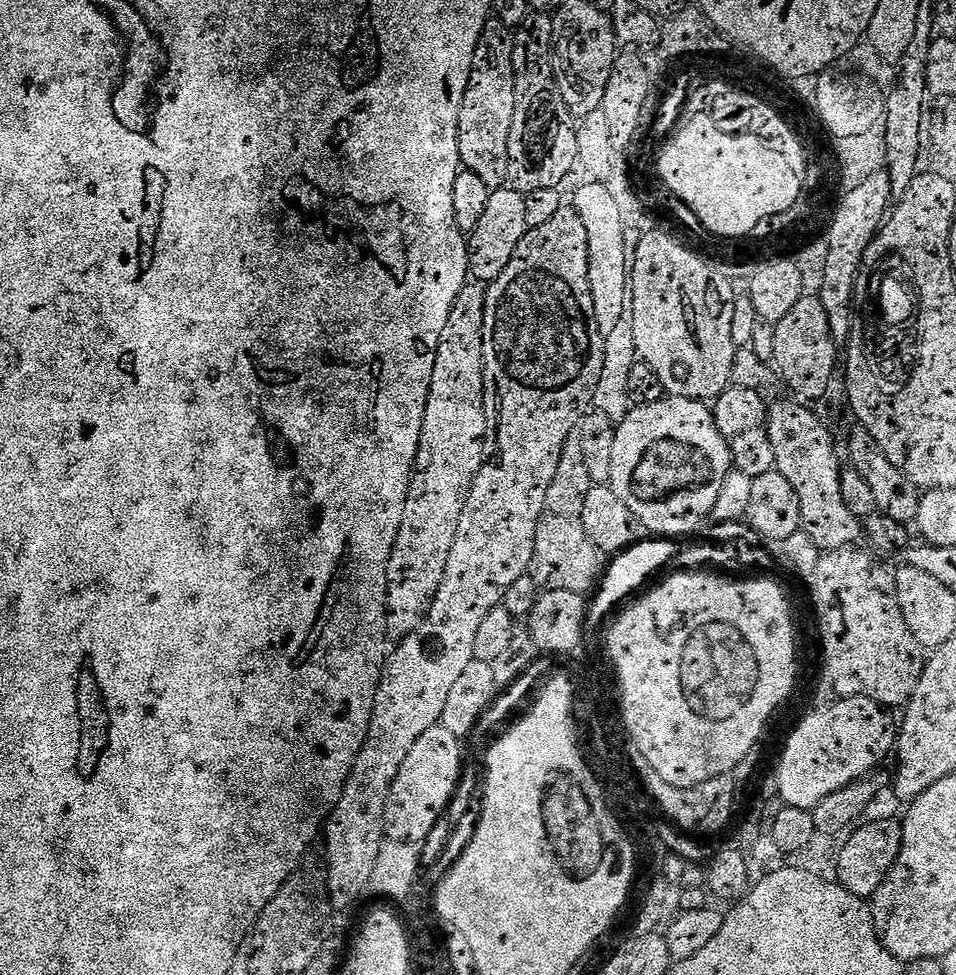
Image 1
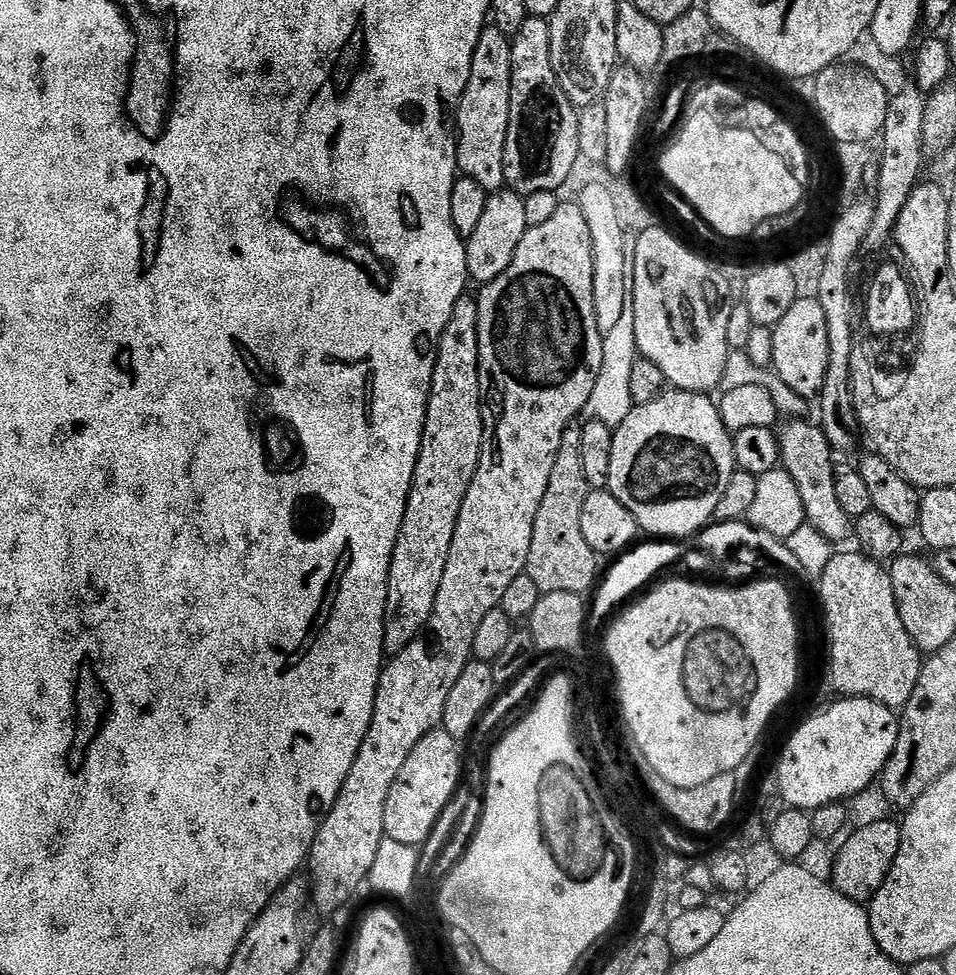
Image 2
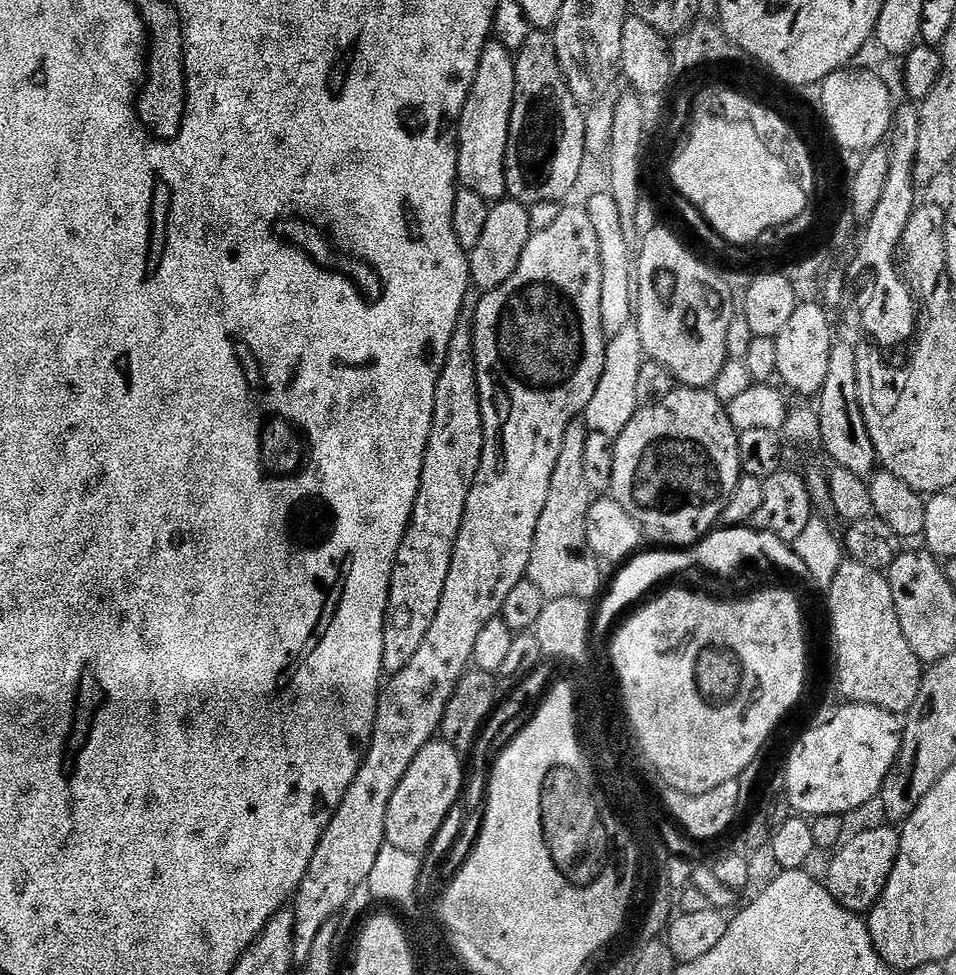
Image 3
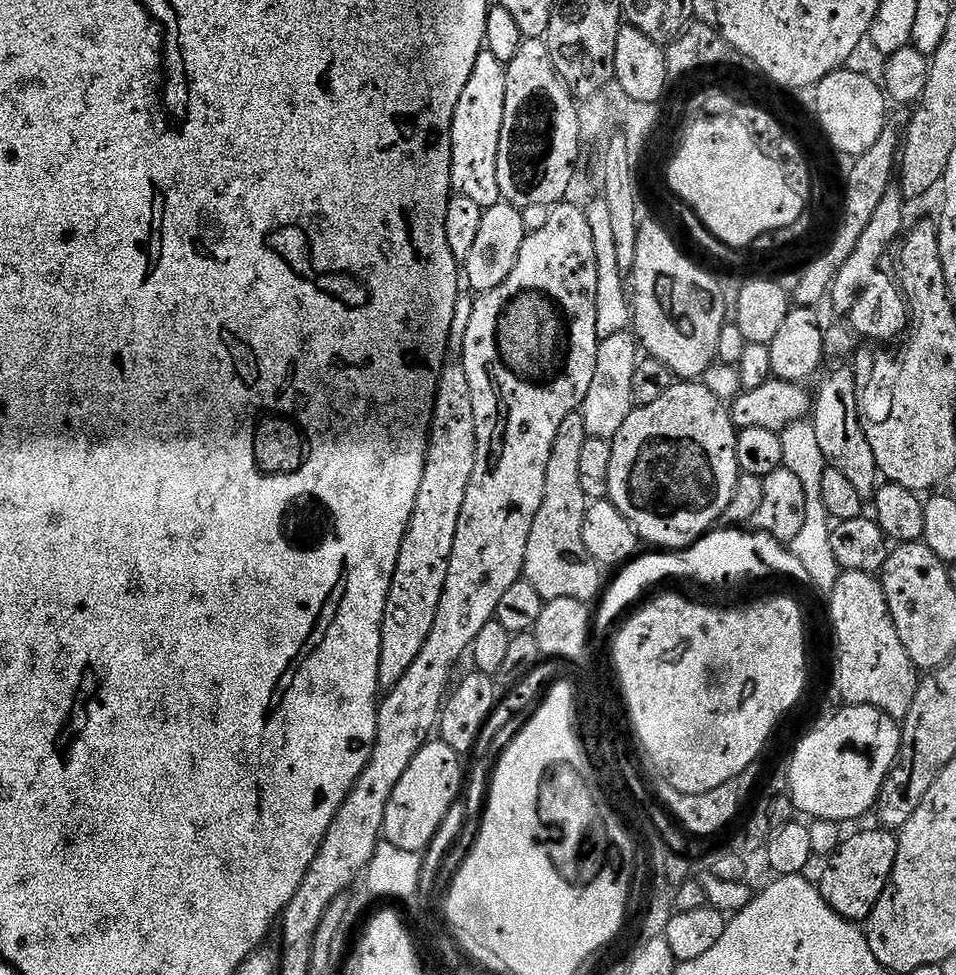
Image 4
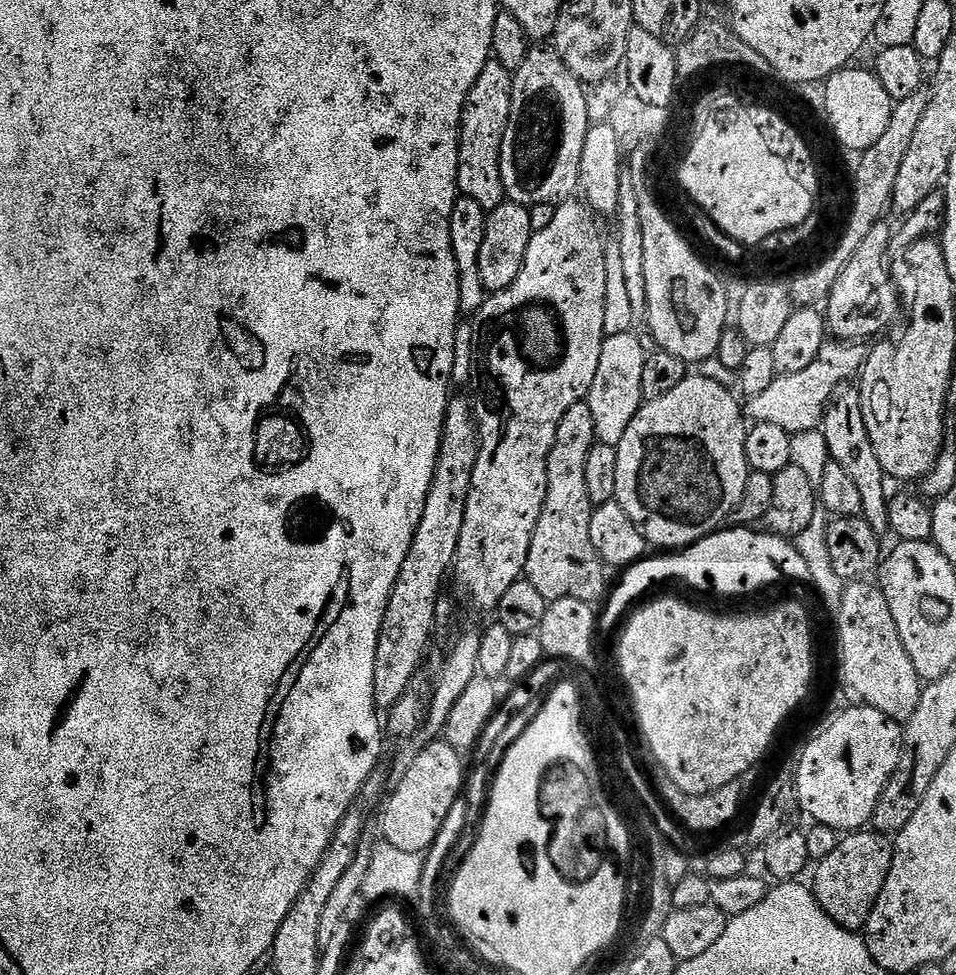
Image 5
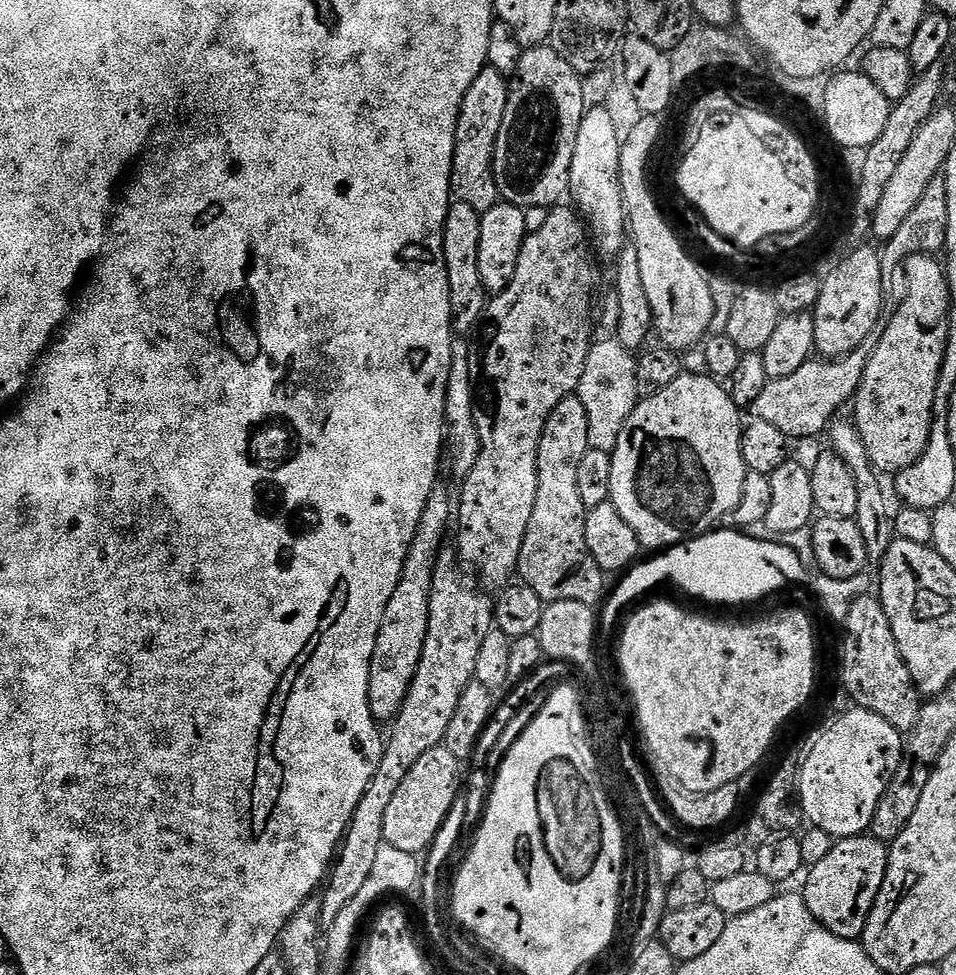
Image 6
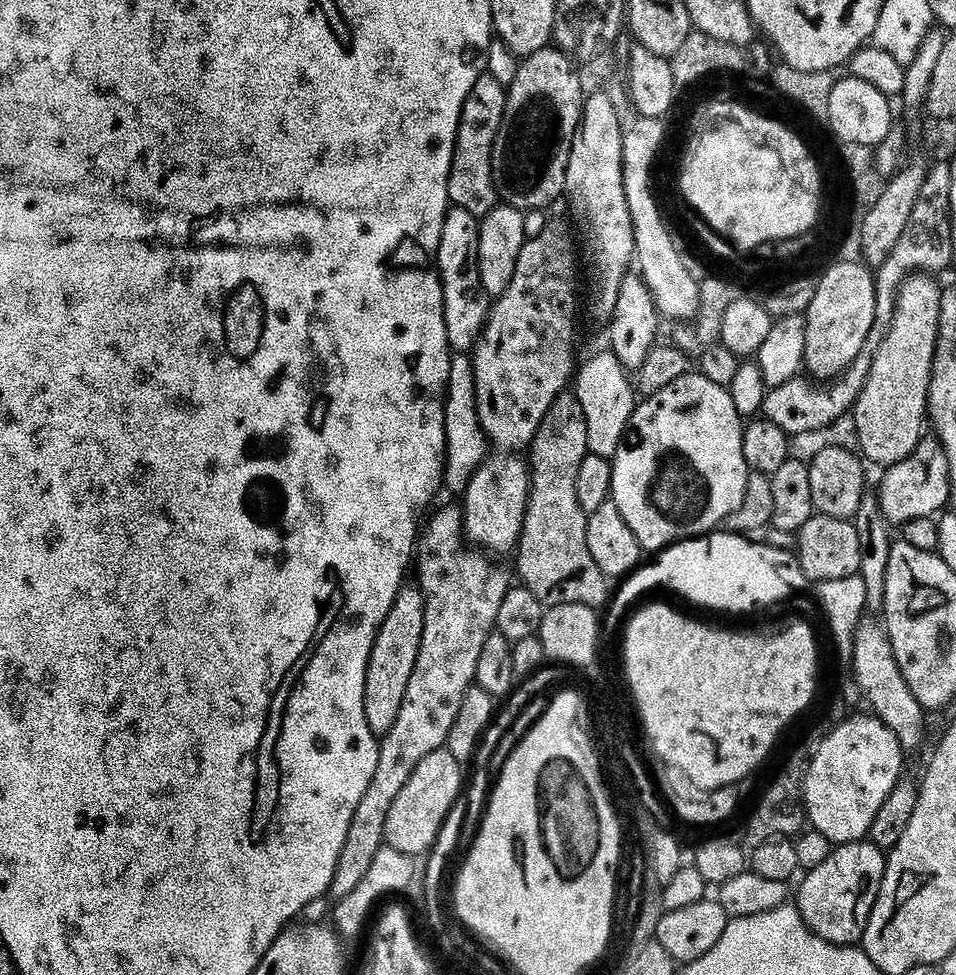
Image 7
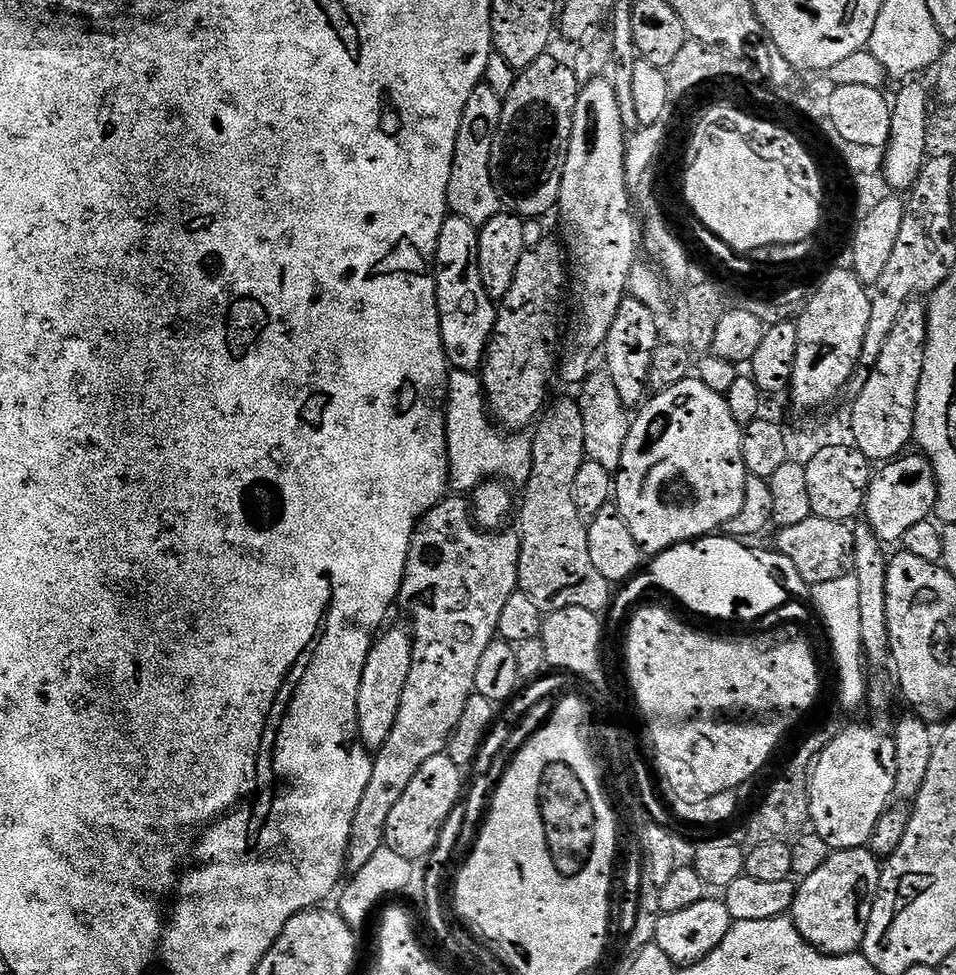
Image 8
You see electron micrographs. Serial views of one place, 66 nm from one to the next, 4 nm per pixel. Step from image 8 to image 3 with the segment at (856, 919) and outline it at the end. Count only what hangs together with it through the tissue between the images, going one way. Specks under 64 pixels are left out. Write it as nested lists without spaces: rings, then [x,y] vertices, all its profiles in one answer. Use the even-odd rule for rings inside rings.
[[[881,826],[849,835],[831,853],[829,874],[826,879],[830,894],[851,912],[867,914],[886,890],[886,882],[894,870],[900,849],[900,833],[895,827]]]

